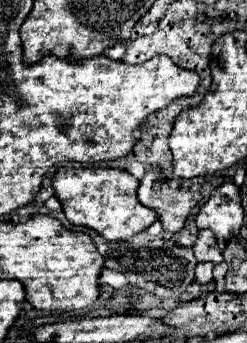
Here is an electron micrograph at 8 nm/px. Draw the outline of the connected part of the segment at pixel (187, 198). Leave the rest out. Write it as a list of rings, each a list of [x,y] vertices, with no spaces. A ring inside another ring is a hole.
[[[146,174],[140,180],[138,200],[156,210],[164,228],[172,234],[184,228],[184,222],[190,210],[200,202],[200,196],[190,192],[188,188],[170,188],[168,182],[156,180],[156,174]]]

